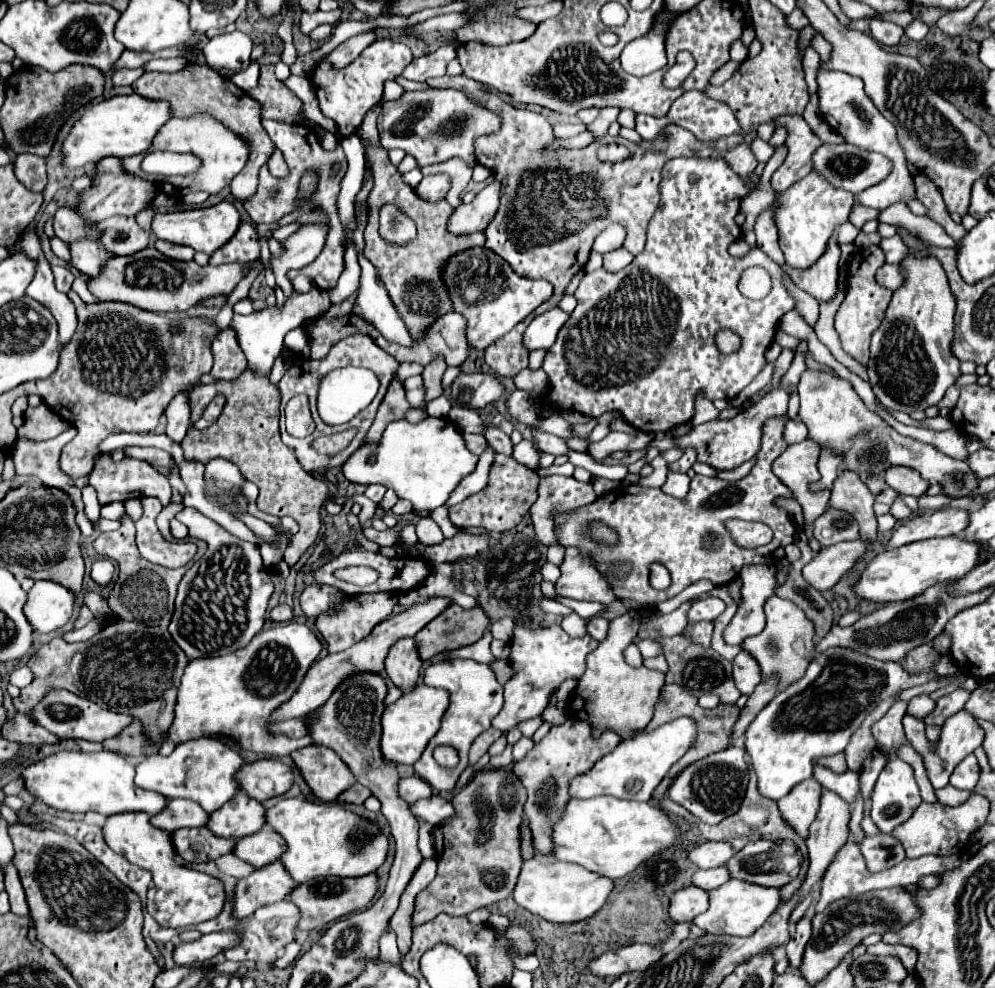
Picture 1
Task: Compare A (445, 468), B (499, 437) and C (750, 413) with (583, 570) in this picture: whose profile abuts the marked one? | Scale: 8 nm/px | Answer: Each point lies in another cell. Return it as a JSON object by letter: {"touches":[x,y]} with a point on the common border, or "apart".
{"A":"apart","B":"apart","C":"apart"}

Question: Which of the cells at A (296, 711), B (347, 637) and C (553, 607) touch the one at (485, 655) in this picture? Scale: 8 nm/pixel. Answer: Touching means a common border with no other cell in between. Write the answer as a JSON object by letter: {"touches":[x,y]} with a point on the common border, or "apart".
{"A":"apart","B":"apart","C":"apart"}

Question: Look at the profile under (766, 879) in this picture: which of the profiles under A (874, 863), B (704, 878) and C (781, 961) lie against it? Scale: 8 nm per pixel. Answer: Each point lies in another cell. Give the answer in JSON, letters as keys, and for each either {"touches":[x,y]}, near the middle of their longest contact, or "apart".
{"A":"apart","B":{"touches":[728,870]},"C":"apart"}

